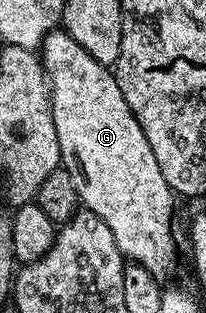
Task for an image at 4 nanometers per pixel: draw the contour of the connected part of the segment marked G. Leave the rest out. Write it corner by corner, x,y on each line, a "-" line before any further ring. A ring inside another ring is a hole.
63,30
49,32
42,45
42,59
48,82
52,85
52,113
54,130
58,130
60,159
70,178
74,178
81,205
98,214
98,218
110,226
110,234
114,234
114,242
118,242
118,250
125,261
150,270
155,280
167,281
167,276
174,275
180,264
176,236
172,233
172,215
176,212
178,200
166,178
162,178
162,170
158,170
154,150
150,150
150,142
146,142
138,118
134,118
130,106
126,106
126,98
122,98
113,69
90,58
72,35

